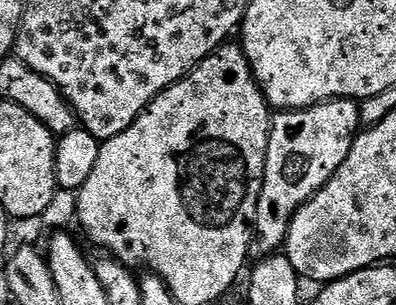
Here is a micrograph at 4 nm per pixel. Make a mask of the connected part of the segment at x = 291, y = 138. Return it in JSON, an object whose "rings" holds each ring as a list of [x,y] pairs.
{"rings":[[[327,100],[309,108],[280,110],[272,116],[272,133],[266,150],[264,181],[258,198],[251,255],[272,256],[285,247],[294,214],[315,196],[346,162],[361,131],[360,104],[354,100]]]}

